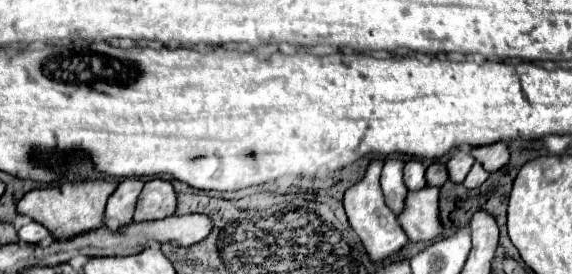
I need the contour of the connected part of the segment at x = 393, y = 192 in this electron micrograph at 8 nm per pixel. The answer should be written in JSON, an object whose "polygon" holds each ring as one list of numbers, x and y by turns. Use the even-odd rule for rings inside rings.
{"polygon":[[389,159,383,165,381,173,381,189,385,195,387,207,397,215,403,211,403,201,407,197,407,187,403,185,403,161,401,159]]}

